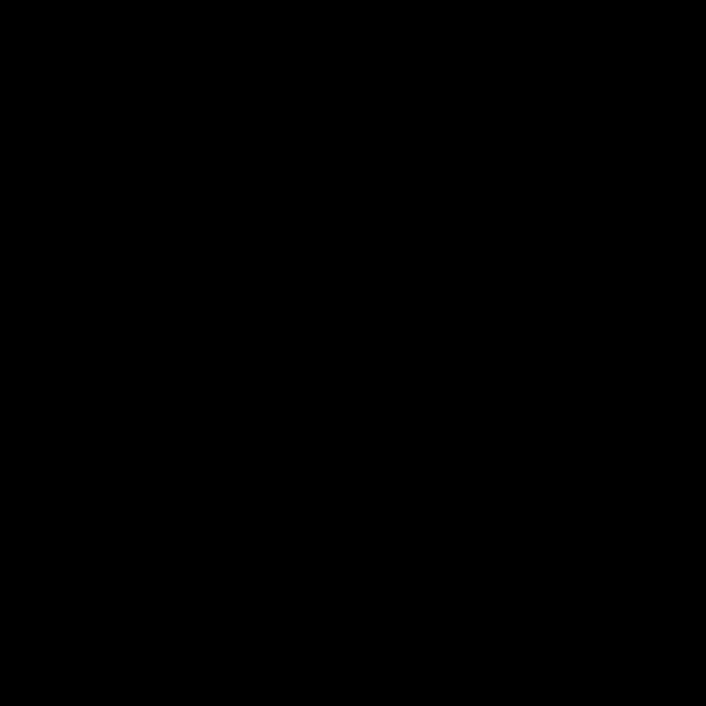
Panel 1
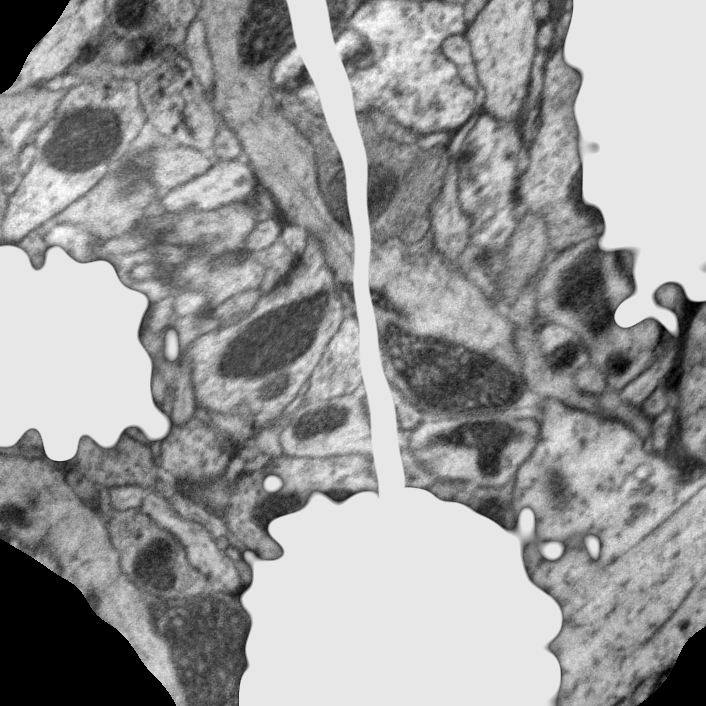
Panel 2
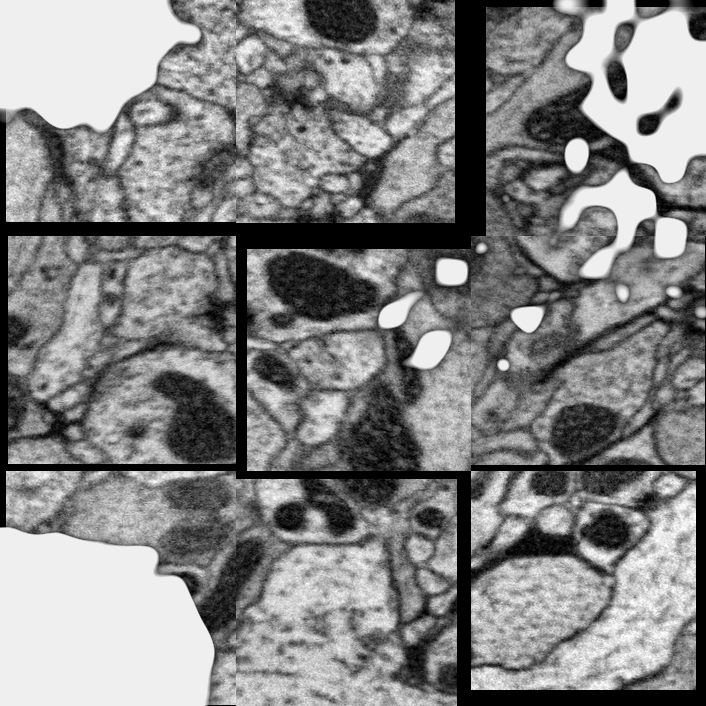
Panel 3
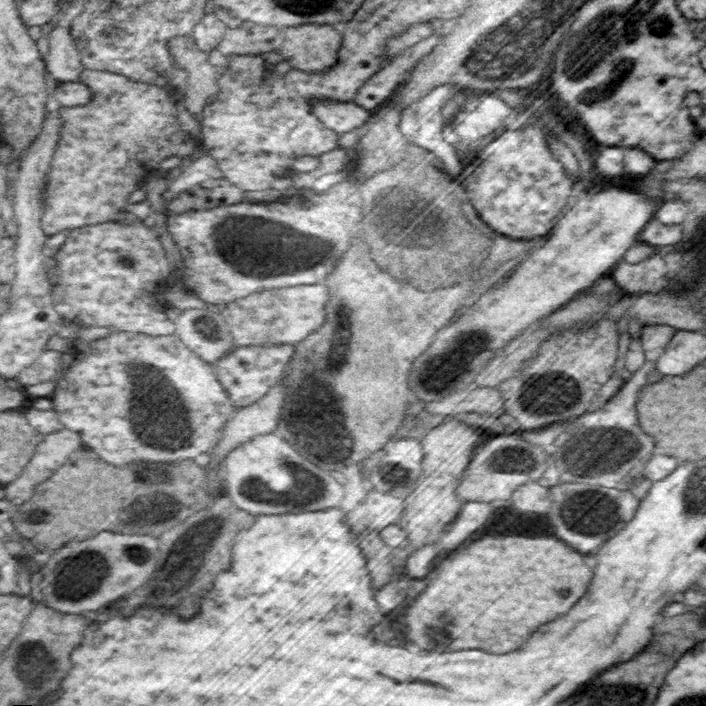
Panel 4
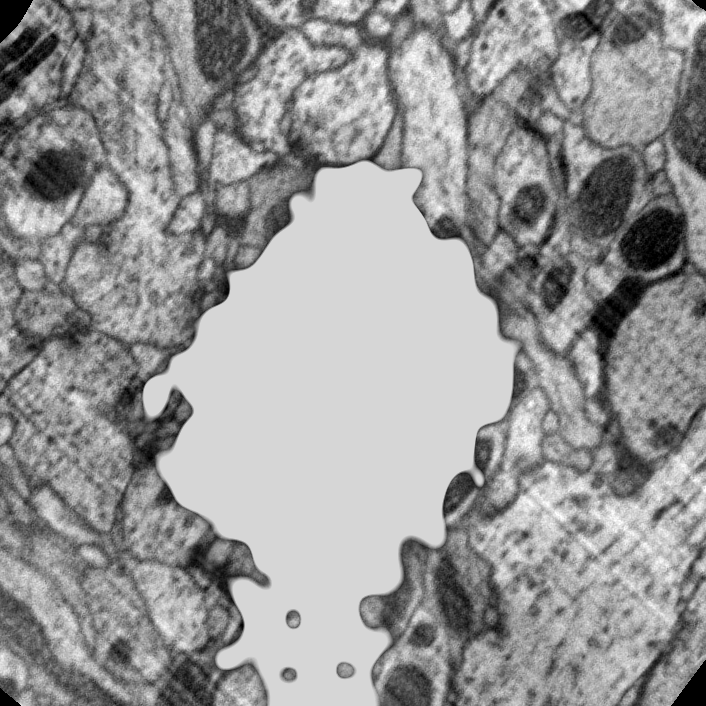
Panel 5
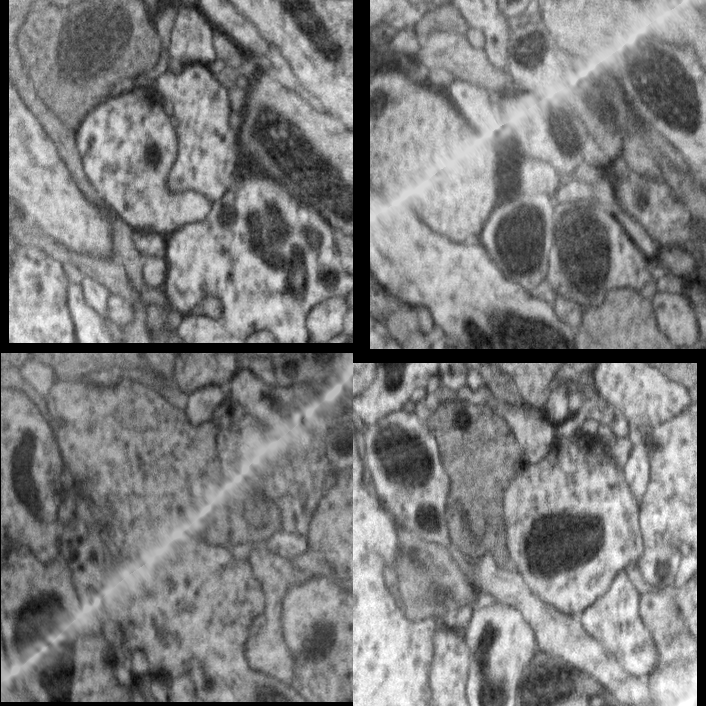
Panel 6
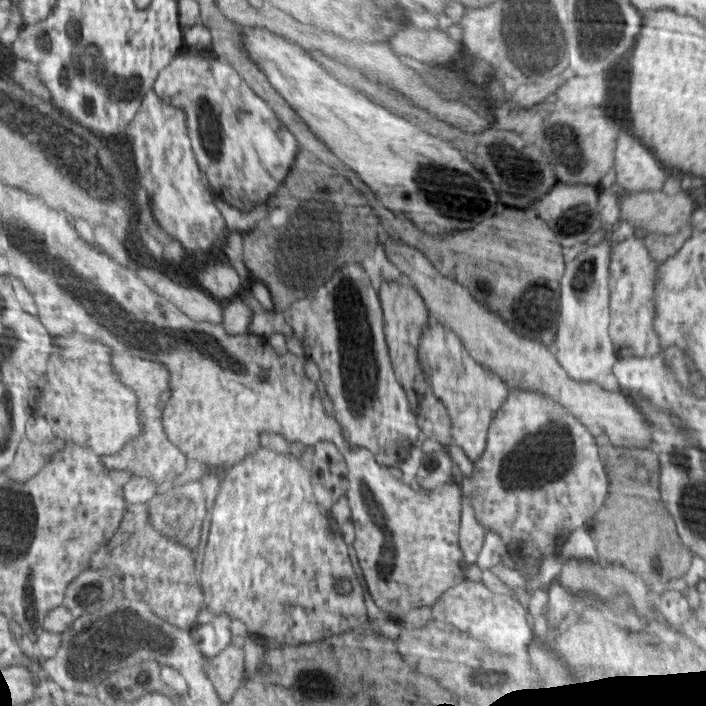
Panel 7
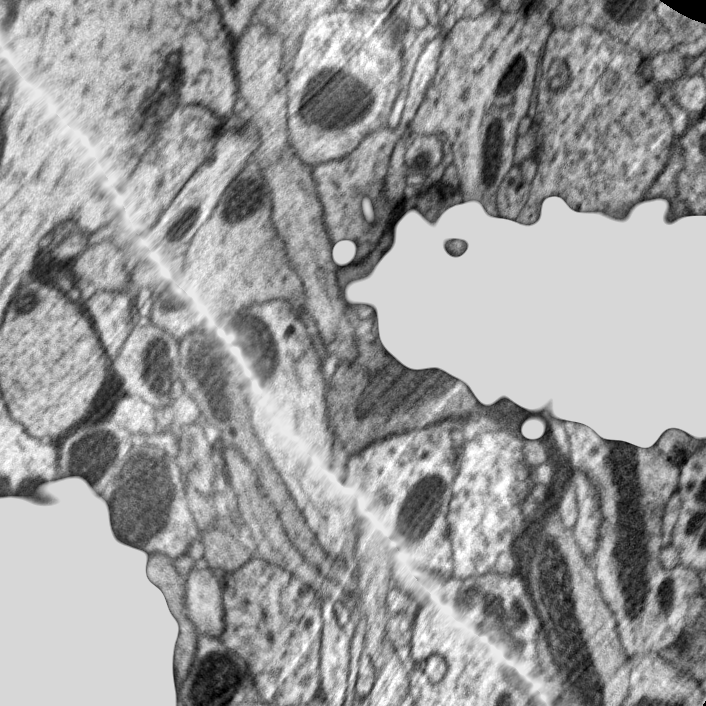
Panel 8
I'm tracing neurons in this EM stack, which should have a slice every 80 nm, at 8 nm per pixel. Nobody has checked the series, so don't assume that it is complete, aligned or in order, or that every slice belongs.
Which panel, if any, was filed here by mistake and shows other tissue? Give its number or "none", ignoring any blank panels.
none

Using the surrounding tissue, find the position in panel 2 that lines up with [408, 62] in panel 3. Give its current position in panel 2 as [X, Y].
[166, 104]

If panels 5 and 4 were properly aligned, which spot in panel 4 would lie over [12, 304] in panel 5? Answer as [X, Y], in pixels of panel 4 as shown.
[172, 27]

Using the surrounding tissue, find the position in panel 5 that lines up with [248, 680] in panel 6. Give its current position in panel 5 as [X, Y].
[133, 185]

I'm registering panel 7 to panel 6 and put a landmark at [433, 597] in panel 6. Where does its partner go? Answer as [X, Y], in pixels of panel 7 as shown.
[655, 378]

